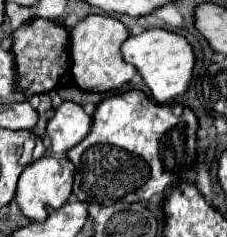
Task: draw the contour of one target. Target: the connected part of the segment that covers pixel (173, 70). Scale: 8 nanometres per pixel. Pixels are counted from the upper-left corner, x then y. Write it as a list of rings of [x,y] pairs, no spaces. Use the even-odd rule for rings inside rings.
[[[160,28],[144,30],[142,34],[132,34],[122,44],[120,52],[124,54],[124,60],[132,66],[136,66],[138,74],[142,76],[144,84],[150,88],[152,98],[158,104],[168,104],[176,96],[182,96],[190,84],[192,68],[194,68],[194,52],[188,44],[188,40],[180,34],[166,32]]]

